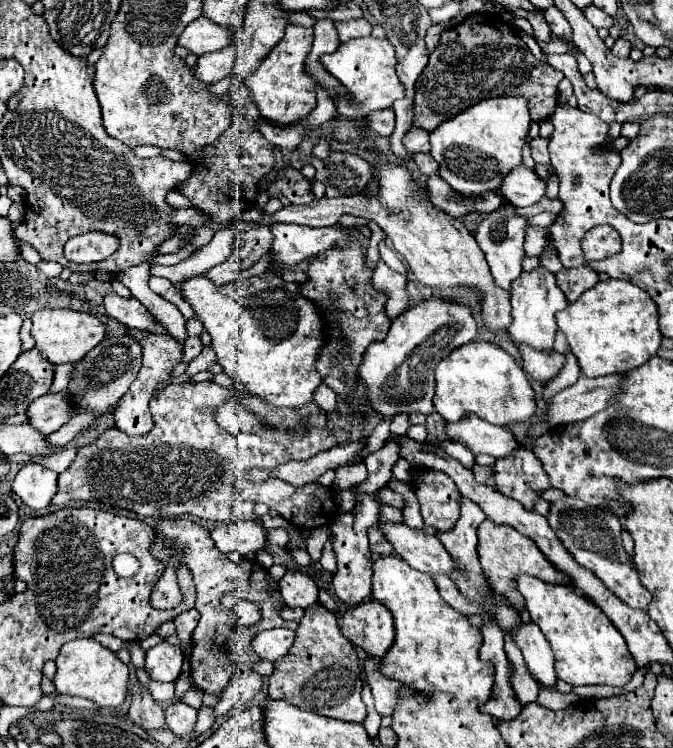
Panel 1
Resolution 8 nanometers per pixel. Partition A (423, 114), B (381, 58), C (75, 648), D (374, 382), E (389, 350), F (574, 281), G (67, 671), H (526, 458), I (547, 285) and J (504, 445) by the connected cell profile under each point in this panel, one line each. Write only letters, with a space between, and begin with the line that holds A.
A
B
C G
D E
F
H
I
J

